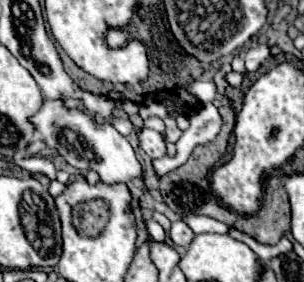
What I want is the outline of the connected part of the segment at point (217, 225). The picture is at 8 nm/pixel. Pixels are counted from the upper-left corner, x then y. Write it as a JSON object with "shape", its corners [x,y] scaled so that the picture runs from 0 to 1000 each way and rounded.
{"shape":[[[622,766],[622,773],[609,773],[609,787],[622,794],[622,809],[628,809],[641,830],[661,830],[661,823],[747,830],[747,823],[760,816],[760,801],[747,801],[740,787],[720,787],[720,780],[688,773],[688,766]]]}

